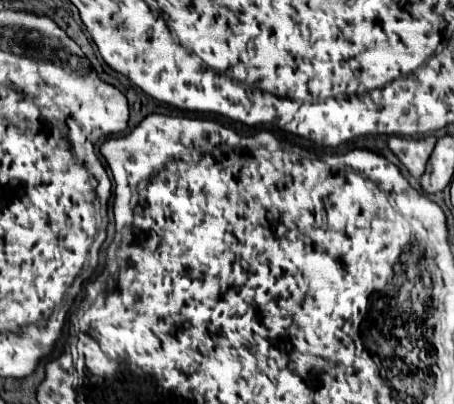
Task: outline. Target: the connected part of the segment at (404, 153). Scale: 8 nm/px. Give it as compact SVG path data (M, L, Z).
M391 137L389 149L399 157L399 161L407 167L407 171L419 179L425 171L427 159L435 147L435 137L423 137L423 139L401 139Z

